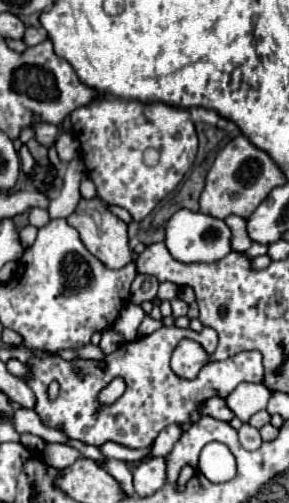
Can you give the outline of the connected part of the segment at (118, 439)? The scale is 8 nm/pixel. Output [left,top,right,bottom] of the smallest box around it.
[25,327,263,449]

